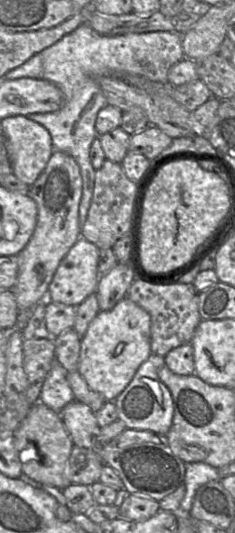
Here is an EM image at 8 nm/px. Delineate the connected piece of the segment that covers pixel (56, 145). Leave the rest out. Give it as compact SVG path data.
M82 24L71 33L62 37L58 42L41 52L43 64L43 79L55 84L64 94L63 107L52 113L34 113L27 117L42 125L50 134L52 146L55 151L64 152L70 155L78 164L82 177L82 196L79 204L79 225L80 236L81 228L86 221L88 209L90 207L95 172L90 160L90 146L98 136L95 130L96 117L98 112L108 105L107 100L97 83L97 78L102 76L116 75L141 75L150 80L167 83L169 69L184 59L182 49L182 35L164 31L132 33L118 36L104 36L94 31L89 24Z

